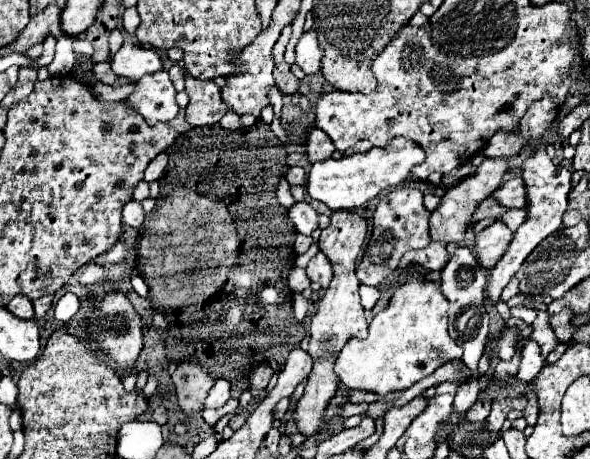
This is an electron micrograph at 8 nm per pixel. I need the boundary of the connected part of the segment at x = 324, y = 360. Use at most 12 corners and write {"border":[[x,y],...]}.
{"border":[[333,211],[319,247],[333,281],[309,327],[313,371],[295,405],[305,437],[337,393],[337,351],[367,337],[355,277],[365,217]]}

